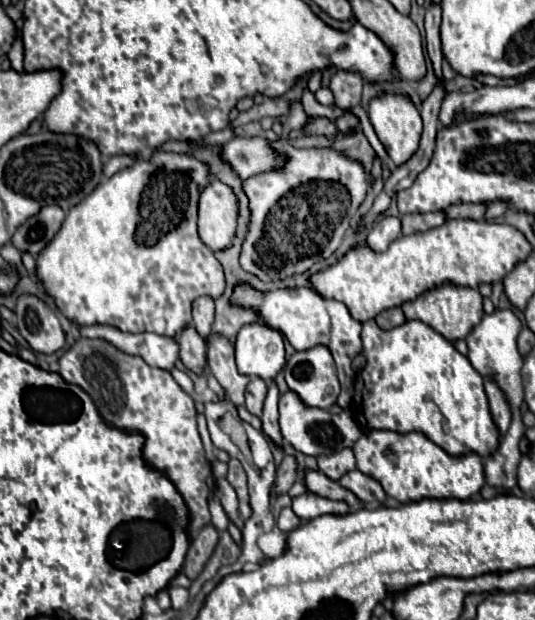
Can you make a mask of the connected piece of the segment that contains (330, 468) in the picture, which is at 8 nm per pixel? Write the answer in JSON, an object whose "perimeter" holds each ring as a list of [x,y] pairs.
{"perimeter":[[[342,449],[342,451],[336,451],[334,455],[320,455],[318,467],[326,477],[338,481],[344,473],[356,467],[356,459],[354,459],[352,449]]]}

